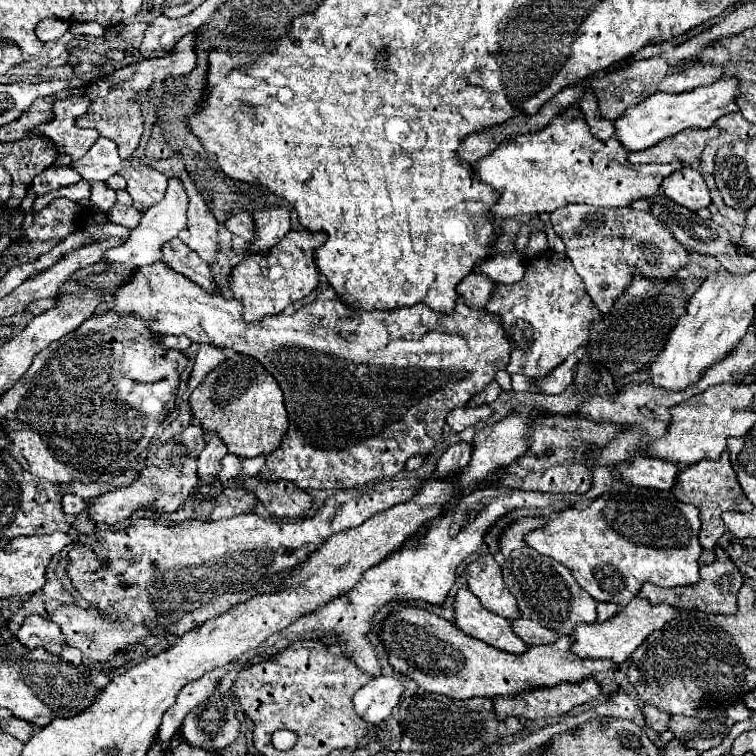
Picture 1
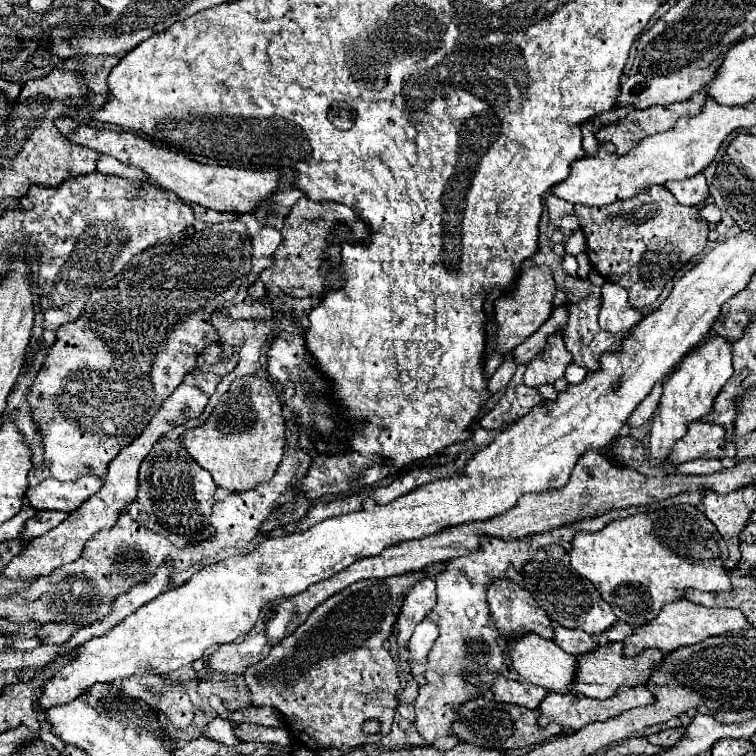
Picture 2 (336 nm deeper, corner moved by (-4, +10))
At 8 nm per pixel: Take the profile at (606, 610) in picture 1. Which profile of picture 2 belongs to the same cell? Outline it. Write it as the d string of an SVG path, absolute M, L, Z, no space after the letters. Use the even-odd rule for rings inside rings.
M618 622L616 626L612 626L606 634L600 634L598 636L598 644L604 646L604 644L610 644L610 642L622 642L626 636L630 636L630 632L634 634L634 628L624 624L624 622Z

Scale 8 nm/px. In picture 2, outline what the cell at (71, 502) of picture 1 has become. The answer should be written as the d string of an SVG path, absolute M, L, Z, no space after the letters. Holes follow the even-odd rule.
M48 510L36 512L34 518L26 520L26 526L24 526L24 530L20 532L18 538L24 540L24 542L28 542L28 540L32 540L32 538L38 538L38 536L42 536L44 532L56 528L62 520L66 520L66 516L68 516L68 514L64 514L64 512L48 512Z

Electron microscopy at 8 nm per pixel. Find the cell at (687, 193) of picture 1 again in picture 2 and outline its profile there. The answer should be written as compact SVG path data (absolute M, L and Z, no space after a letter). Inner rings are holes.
M702 172L692 176L692 178L688 178L688 180L668 182L664 186L684 206L696 206L696 204L700 204L700 202L704 202L708 198L708 184L706 184L706 178L704 178Z

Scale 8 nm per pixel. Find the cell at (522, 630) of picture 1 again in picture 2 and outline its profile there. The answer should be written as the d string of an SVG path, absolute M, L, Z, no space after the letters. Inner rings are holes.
M556 628L556 638L554 642L568 654L574 656L582 656L588 654L592 650L598 648L596 640L588 634L588 632L580 632L580 630L570 630L570 628Z

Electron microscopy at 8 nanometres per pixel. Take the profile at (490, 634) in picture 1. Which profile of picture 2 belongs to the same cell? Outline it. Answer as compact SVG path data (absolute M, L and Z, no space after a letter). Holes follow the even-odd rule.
M522 636L520 640L508 640L508 646L510 646L510 656L514 662L514 668L522 678L526 678L528 682L538 684L546 690L552 690L552 692L574 694L572 682L574 682L574 674L578 668L576 656L564 652L552 640L544 640L540 636Z

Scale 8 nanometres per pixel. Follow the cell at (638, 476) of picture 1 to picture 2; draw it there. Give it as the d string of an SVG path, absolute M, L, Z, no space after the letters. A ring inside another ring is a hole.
M698 458L698 460L690 460L678 466L680 474L714 474L722 470L722 462L720 460L706 460L706 458Z

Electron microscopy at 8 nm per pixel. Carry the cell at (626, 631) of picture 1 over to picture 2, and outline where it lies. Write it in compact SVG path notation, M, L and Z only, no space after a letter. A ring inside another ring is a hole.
M678 600L678 602L666 604L662 608L660 616L656 620L652 620L652 624L640 626L632 636L628 636L624 640L624 654L626 656L638 656L642 650L648 650L648 648L658 648L662 652L672 652L672 650L678 650L682 646L700 644L702 640L706 640L710 636L722 636L726 632L742 630L742 628L750 628L750 622L746 620L746 616L740 610L734 610L734 608L706 608L706 606L688 602L688 600Z

